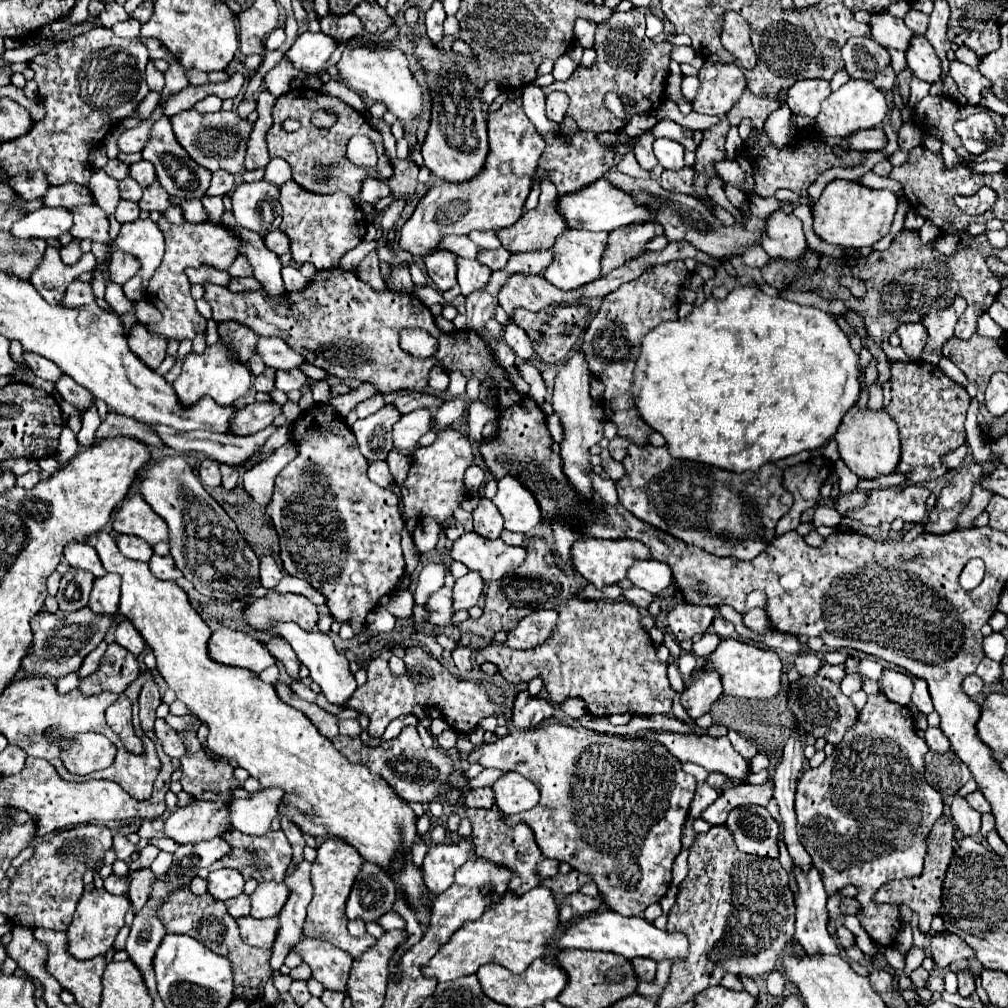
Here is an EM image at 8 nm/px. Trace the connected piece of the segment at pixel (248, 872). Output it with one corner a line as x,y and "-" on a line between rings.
230,830
224,834
224,838
230,842
232,852
226,854
222,860
218,860
210,870
216,868
236,868
242,872
242,876
270,876
274,882
282,882
286,876
286,868
292,860
292,848
288,838
282,834
282,830
278,832
268,832
264,836
248,836
242,834
238,830

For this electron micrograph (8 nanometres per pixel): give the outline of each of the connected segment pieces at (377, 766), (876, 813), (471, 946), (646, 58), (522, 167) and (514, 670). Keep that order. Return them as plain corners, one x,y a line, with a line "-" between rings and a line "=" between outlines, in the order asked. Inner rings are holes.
404,726
400,736
388,742
382,742
376,748
366,746
360,740
360,736
338,736
338,738
332,738
332,744
350,762
360,762
368,766
374,774
380,774
392,788
396,788
396,794
402,796
406,802
422,802
422,804
432,802
434,798
440,796
442,788
448,784
450,774
454,772
452,756
440,746
424,748
416,726
=
884,694
868,696
858,722
846,732
844,740
836,744
834,754
828,756
818,768
810,768
798,780
796,788
796,816
798,836
806,852
814,860
828,894
848,884
860,888
856,900
862,904
858,920
876,944
892,946
900,930
900,914
894,904
874,902
874,894
894,878
918,876
926,856
926,838
934,822
942,816
944,798
924,780
924,756
928,752
924,738
916,734
912,714
906,706
890,702
=
538,886
518,898
506,894
496,906
486,910
478,920
464,924
454,938
450,938
438,954
422,968
424,976
434,976
438,982
456,980
460,976
476,974
484,964
506,966
514,974
522,974
536,958
542,958
548,942
558,928
558,902
552,890
=
632,8
628,12
614,12
612,18
598,24
598,28
596,28
594,50
596,50
598,58
596,58
594,66
590,66
590,68
580,66
570,76
570,80
554,82
544,88
546,94
550,94
554,90
562,90
570,96
568,116
580,126
580,130
602,132
602,130
622,128
622,120
616,118
604,104
604,96
608,92
614,92
620,98
626,96
634,102
634,104
624,104
624,112
626,112
624,122
628,122
634,114
644,114
644,112
656,110
664,102
666,78
670,74
670,52
672,52
674,44
670,44
670,42
654,44
644,34
648,14
652,14
650,8
=
518,100
504,102
500,110
488,114
490,154
478,178
464,184
450,184
436,180
426,196
418,202
414,214
400,230
400,248
410,252
416,260
438,248
438,242
450,234
470,234
472,230
500,230
518,222
526,196
530,194
532,176
546,142
522,110
=
570,598
566,606
560,608
558,624
544,644
532,650
514,650
504,644
486,644
484,648
476,650
474,660
476,664
496,664
500,674
510,682
530,682
538,676
544,680
552,702
564,702
572,696
578,696
586,702
588,712
596,716
612,716
624,712
638,716
654,716
670,714
672,710
674,690
668,682
666,664
658,660
654,642
640,622
640,612
636,610
636,606
630,606
630,602

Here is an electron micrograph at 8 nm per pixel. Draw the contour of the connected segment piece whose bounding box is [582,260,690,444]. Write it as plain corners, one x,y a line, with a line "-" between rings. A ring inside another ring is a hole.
682,260
652,266
640,278
622,284
618,290
602,298
600,308
596,310
584,334
582,350
586,354
590,370
606,386
602,398
606,418
618,426
620,436
632,438
634,444
648,444
648,438
654,432
650,430
650,426
646,426
646,422
642,422
642,416
638,414
638,410
634,410
634,398
630,398
638,350
642,346
642,338
650,330
666,320
678,318
678,294
688,274
690,272
686,270

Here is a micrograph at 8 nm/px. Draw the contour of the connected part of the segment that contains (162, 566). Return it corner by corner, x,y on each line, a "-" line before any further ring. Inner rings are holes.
154,554
148,564
150,564
150,570
158,578
162,578
162,580
178,580
178,578
184,576
180,572
180,568
176,566
176,562
174,562
172,556
158,556
158,554

